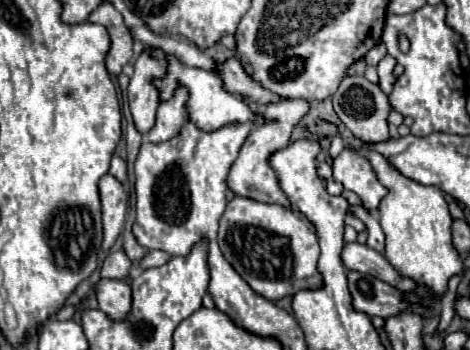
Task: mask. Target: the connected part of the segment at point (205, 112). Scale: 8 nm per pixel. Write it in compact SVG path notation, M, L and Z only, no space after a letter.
M167 56L167 60L169 60L169 68L167 68L165 80L155 82L157 88L159 88L161 100L171 98L171 94L173 94L177 84L185 84L189 88L189 92L191 92L191 98L189 98L189 104L187 104L189 120L193 120L201 130L213 132L213 130L221 128L223 124L229 124L229 122L247 122L247 120L253 120L255 124L263 122L261 114L253 116L253 112L249 110L249 106L243 100L239 100L237 96L233 96L227 90L223 90L219 76L215 76L213 72L207 72L207 70L201 70L201 68L189 68L189 66L185 66L183 62L179 62L173 56Z

